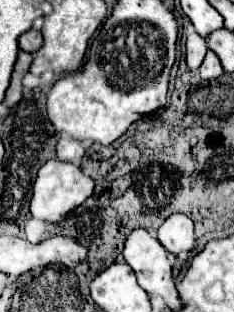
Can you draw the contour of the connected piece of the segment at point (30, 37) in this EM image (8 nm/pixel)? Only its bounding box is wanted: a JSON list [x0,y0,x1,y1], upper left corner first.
[20,29,44,53]

